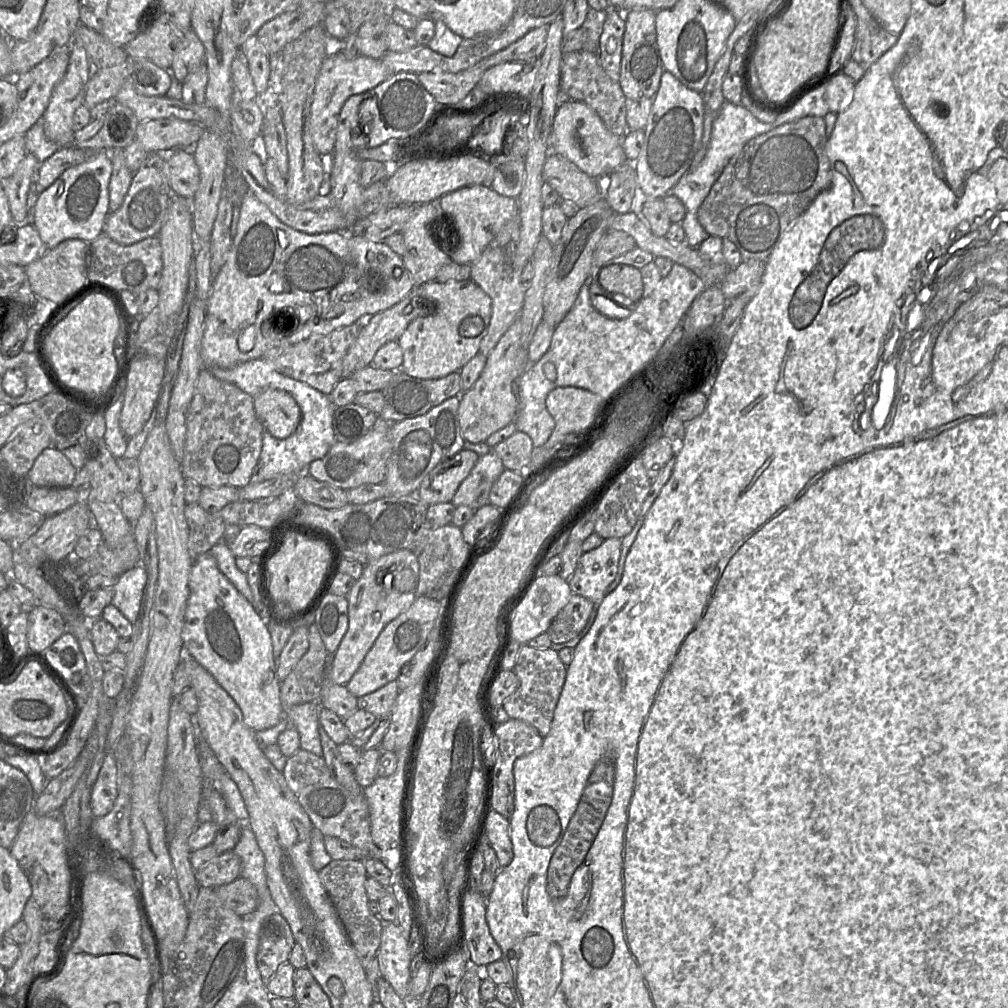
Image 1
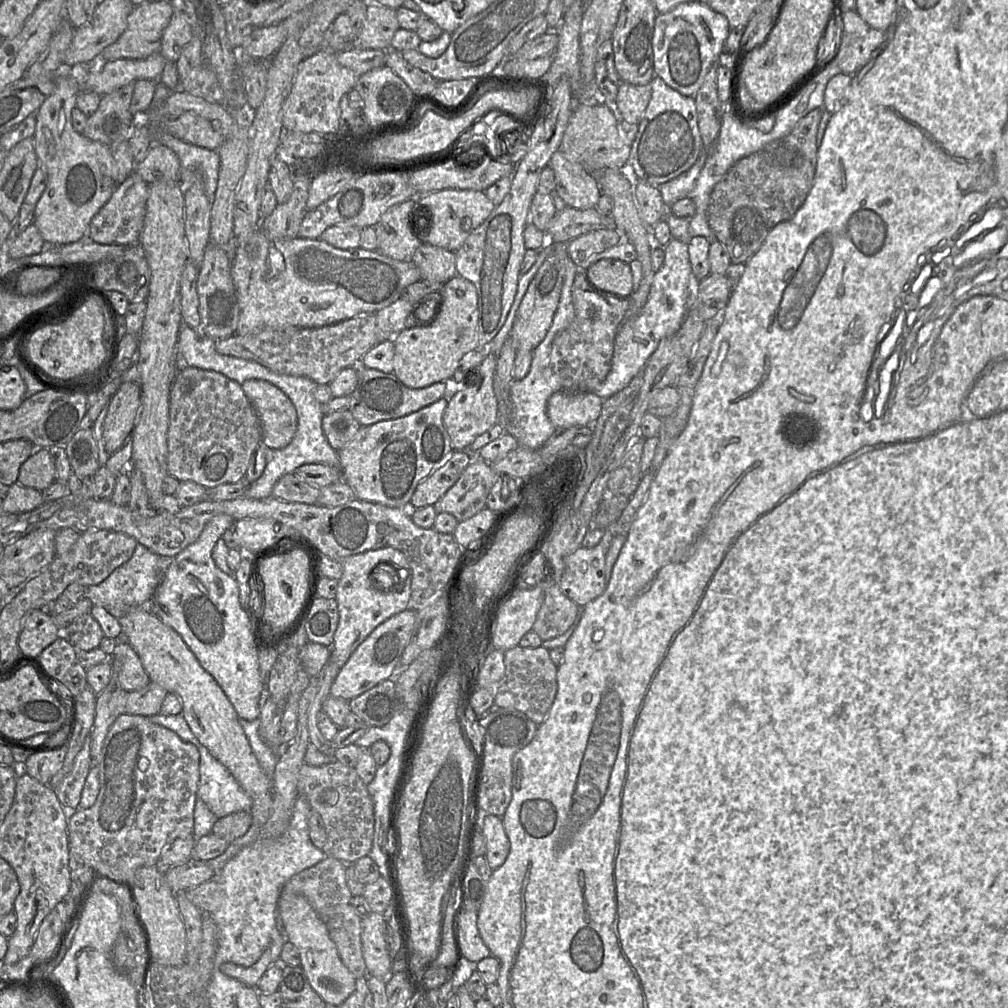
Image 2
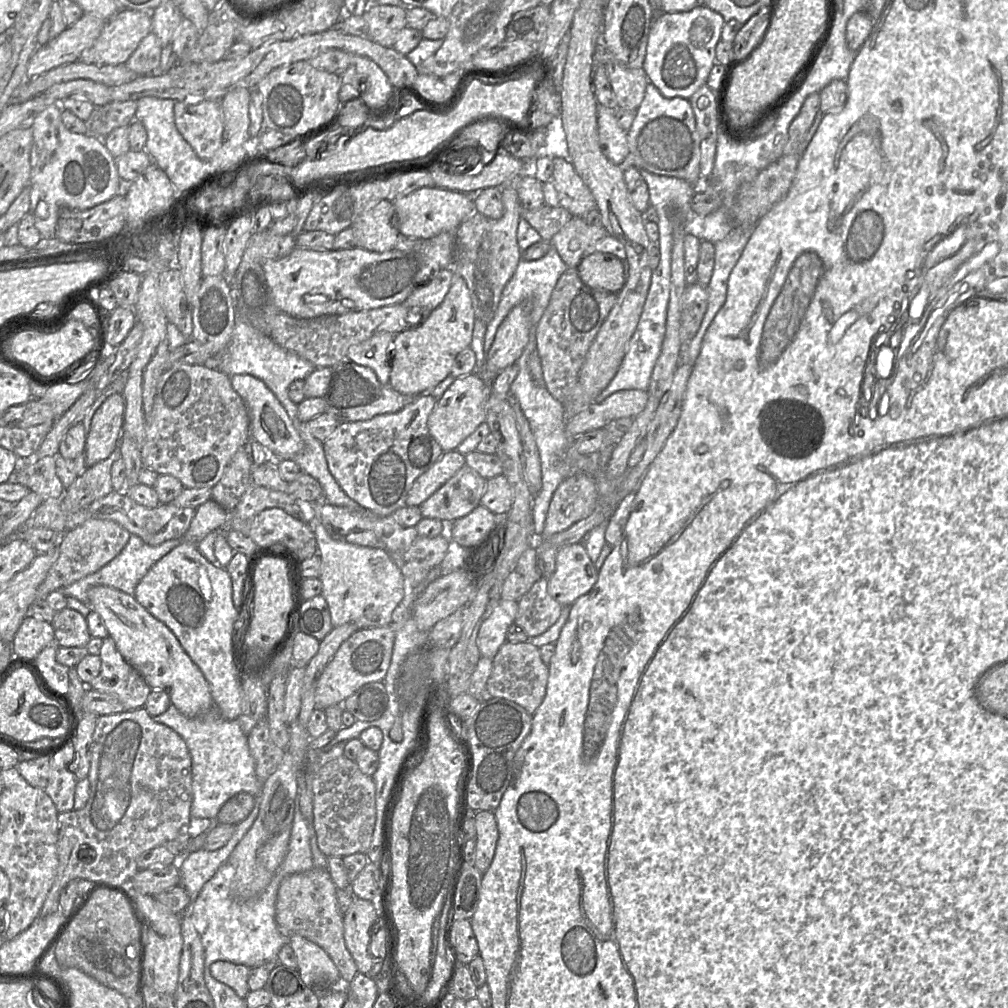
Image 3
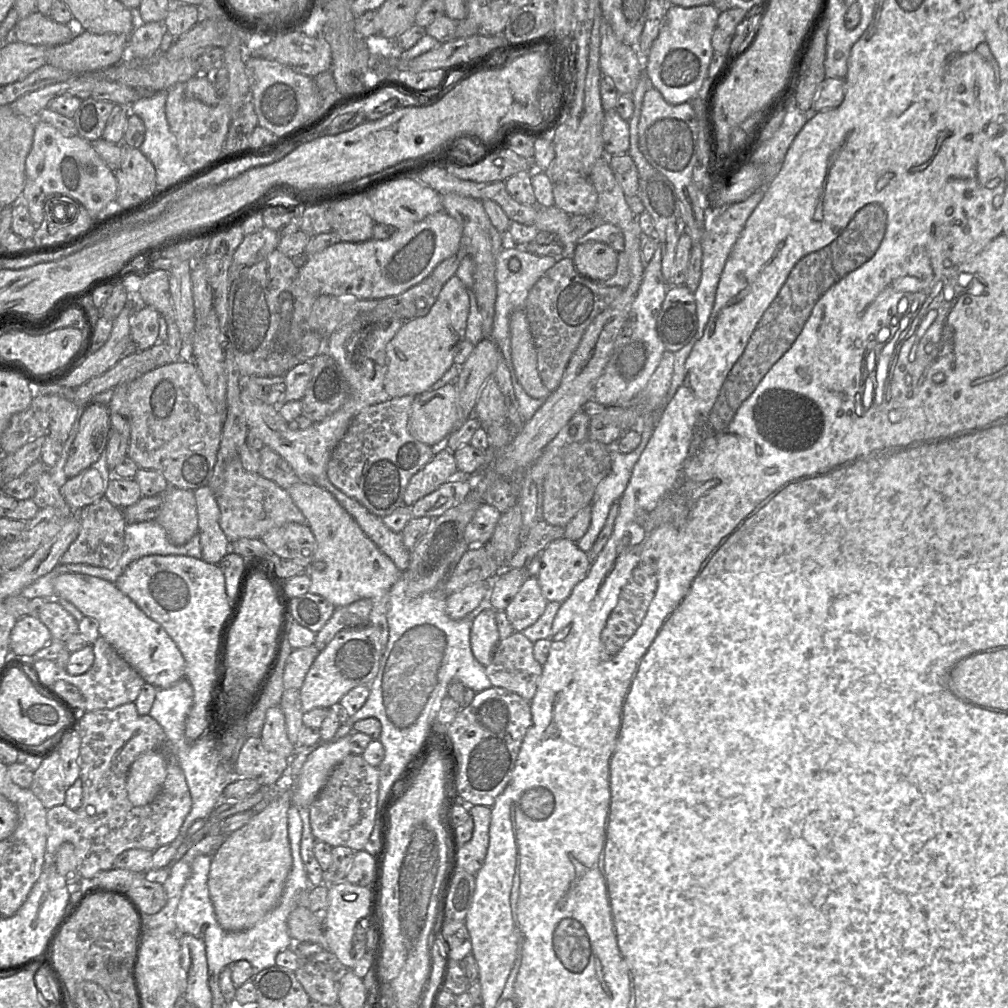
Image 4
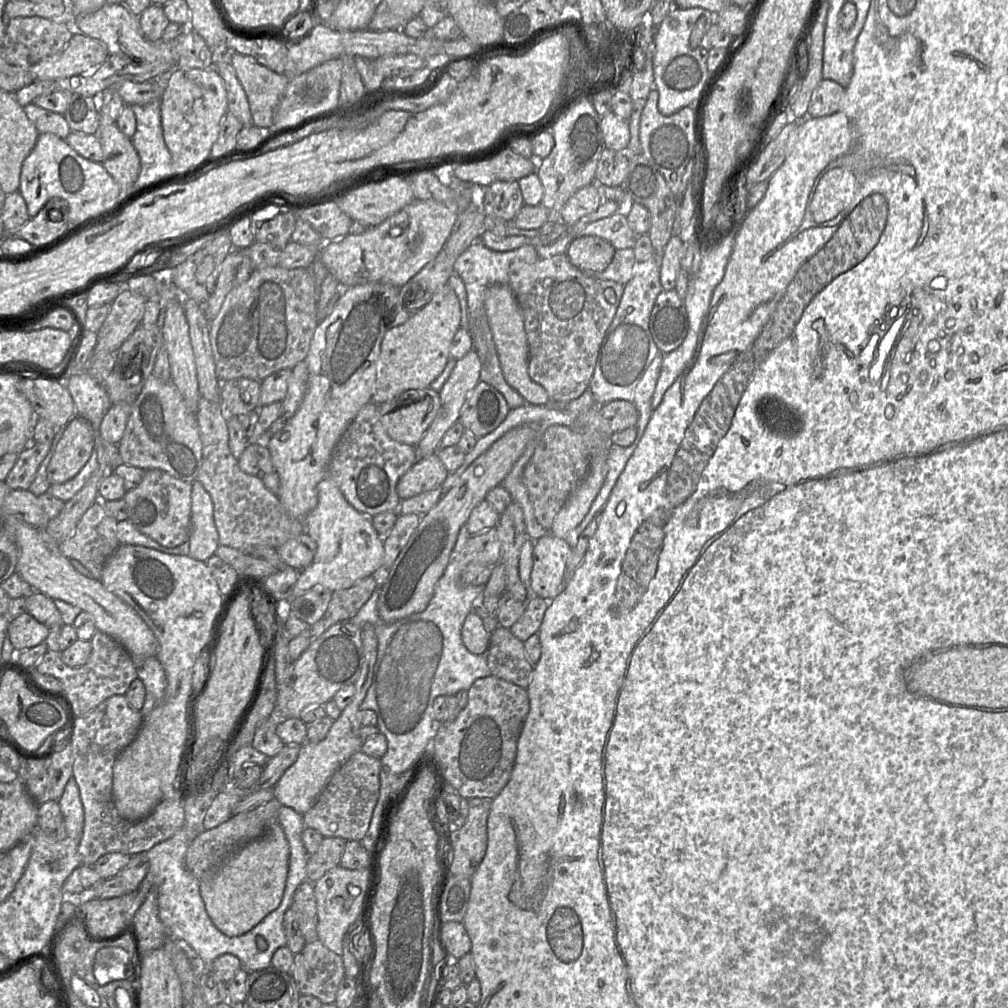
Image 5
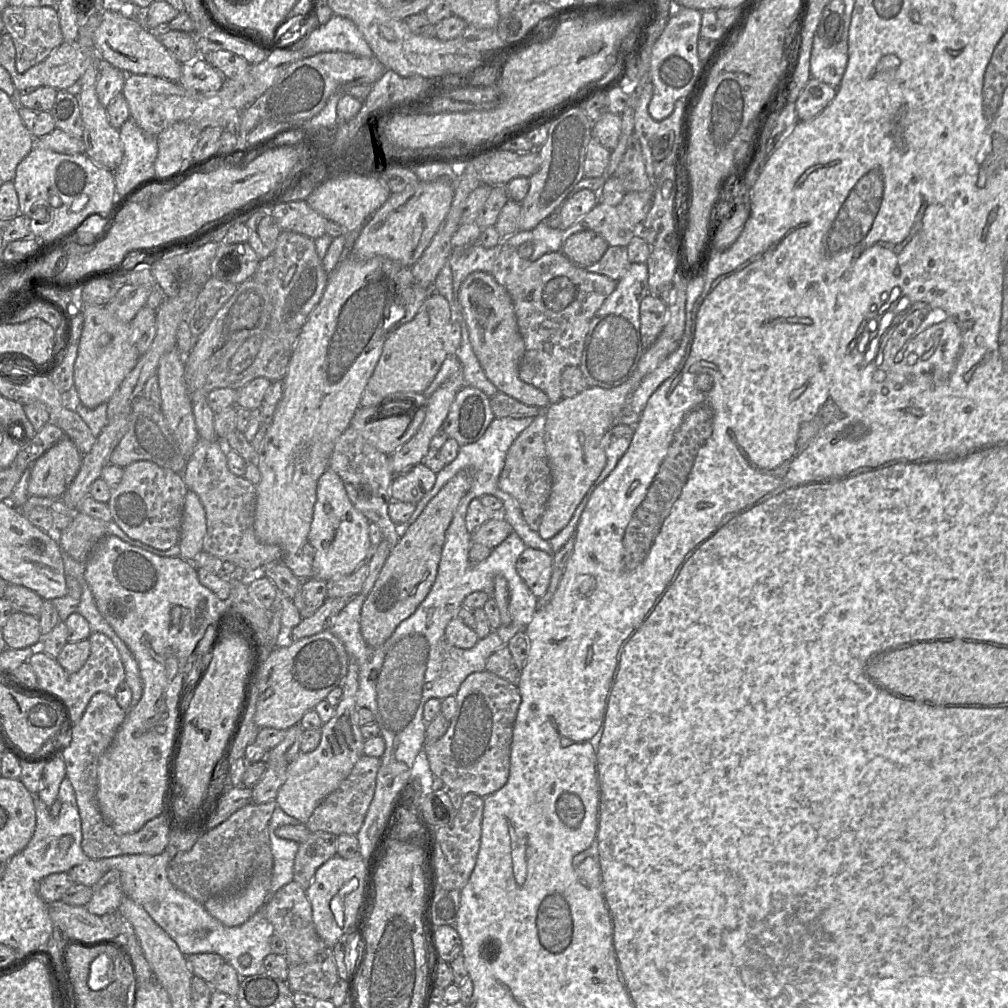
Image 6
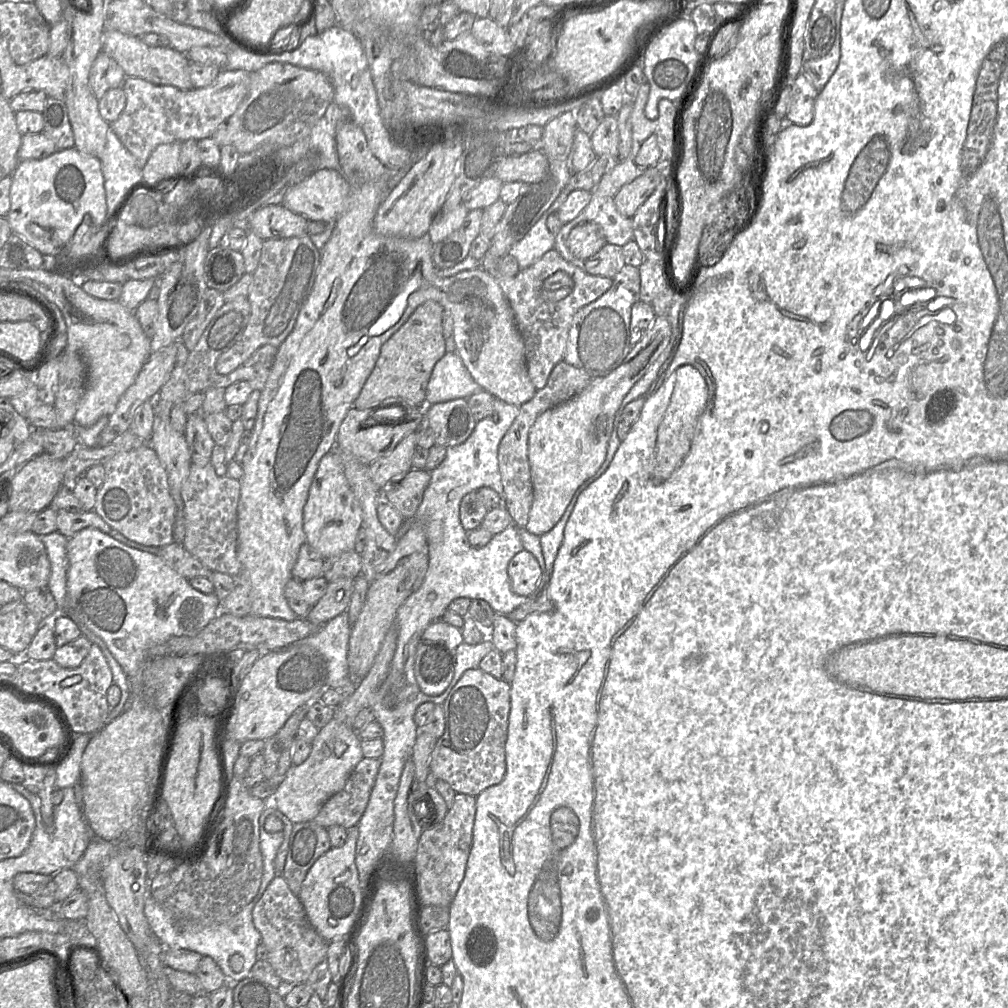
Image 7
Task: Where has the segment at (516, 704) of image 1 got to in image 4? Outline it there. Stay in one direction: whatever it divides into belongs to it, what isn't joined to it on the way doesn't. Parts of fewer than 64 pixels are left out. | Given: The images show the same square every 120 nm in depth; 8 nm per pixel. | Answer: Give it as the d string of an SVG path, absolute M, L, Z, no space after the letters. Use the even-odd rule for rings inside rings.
M514 632L499 641L491 663L485 667L485 673L492 687L507 689L527 701L533 699L542 674L542 665L534 658L533 644L521 632Z

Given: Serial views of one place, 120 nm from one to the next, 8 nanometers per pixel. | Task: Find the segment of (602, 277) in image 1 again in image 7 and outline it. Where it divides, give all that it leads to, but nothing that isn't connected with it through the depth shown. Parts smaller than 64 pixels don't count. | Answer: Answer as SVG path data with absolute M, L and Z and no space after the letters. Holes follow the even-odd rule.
M592 221L576 225L566 239L569 252L578 259L588 259L607 243L602 227Z

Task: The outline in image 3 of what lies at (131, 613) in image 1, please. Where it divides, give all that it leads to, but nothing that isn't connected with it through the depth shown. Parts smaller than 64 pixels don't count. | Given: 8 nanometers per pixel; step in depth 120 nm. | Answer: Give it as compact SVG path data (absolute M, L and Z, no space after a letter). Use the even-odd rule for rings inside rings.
M130 534L130 538L126 546L122 551L108 564L102 567L97 572L90 574L83 579L63 588L63 593L68 596L73 596L85 604L88 604L88 590L97 585L105 585L122 592L125 592L131 596L134 596L135 588L141 579L147 574L150 568L158 562L162 557L168 554L175 547L183 543L182 538L171 539L163 542L157 546L151 546L143 541L139 536Z

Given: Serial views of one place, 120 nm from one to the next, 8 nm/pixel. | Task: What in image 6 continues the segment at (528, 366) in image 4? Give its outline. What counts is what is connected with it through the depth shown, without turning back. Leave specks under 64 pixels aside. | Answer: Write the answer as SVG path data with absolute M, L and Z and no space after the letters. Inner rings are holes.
M475 271L461 283L457 298L468 329L470 344L486 377L499 392L523 404L547 408L550 405L548 396L519 377L524 340L519 332L512 299L506 289L490 273Z

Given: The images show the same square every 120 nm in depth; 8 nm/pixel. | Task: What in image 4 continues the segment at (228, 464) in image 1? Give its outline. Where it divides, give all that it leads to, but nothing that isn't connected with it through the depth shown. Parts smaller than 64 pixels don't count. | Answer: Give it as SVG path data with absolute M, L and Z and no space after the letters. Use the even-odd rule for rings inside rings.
M182 359L158 367L128 384L131 433L127 455L140 468L160 472L170 486L194 491L208 486L217 462L226 411L219 412L209 397L196 364Z

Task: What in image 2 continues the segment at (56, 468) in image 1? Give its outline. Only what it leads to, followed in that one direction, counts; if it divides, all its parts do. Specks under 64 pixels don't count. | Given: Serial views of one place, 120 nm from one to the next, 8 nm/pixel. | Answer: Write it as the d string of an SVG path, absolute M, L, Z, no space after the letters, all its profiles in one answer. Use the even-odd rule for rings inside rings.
M36 448L21 465L17 483L42 491L56 480L55 460L46 448Z

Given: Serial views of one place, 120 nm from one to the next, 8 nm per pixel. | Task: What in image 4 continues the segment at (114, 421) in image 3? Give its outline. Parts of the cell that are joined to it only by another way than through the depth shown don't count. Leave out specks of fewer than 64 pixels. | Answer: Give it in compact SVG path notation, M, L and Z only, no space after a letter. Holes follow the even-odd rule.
M90 403L85 406L81 417L77 416L78 432L72 442L64 466L68 478L73 478L95 463L106 450L112 428L108 406Z

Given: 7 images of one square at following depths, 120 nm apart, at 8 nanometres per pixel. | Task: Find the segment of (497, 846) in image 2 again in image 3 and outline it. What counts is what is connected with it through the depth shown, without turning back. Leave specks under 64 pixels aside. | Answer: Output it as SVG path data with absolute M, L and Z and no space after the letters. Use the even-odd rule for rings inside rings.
M493 811L470 812L474 812L476 826L474 867L483 874L488 870L494 858L499 838L497 822Z

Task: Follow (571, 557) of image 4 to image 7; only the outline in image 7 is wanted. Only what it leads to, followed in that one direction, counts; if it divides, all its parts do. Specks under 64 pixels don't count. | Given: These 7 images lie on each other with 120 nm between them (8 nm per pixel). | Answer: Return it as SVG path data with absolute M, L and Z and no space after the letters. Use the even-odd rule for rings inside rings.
M526 550L517 553L508 564L511 590L521 596L529 597L534 593L542 574L536 558Z

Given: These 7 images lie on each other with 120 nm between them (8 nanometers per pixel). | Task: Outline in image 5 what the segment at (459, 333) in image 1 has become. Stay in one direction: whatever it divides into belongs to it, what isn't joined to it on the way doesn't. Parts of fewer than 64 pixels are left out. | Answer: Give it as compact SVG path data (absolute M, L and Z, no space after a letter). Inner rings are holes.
M443 285L422 308L403 324L389 329L381 343L372 403L390 402L411 389L428 388L441 374L450 358L450 345L461 322L460 302L448 285Z

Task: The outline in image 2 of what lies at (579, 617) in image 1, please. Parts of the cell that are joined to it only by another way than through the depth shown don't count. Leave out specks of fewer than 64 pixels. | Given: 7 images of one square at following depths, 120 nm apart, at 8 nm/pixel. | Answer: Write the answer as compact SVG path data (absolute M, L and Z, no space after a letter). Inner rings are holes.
M540 583L544 600L532 626L542 641L562 635L574 623L581 607L565 596L555 583Z

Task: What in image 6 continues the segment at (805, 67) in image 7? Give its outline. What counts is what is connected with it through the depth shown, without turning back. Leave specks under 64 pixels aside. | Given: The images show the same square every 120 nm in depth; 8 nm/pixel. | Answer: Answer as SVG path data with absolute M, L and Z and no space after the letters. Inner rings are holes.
M843 30L841 40L836 44L825 44L815 34L810 57L811 77L837 89L848 63L848 34Z

